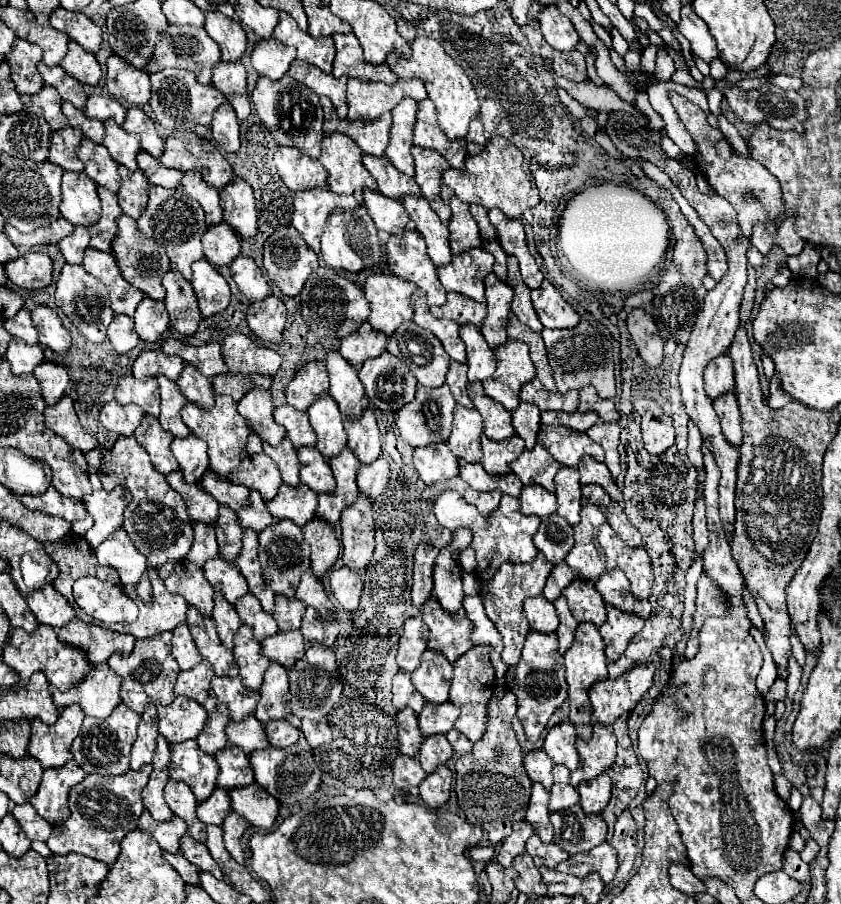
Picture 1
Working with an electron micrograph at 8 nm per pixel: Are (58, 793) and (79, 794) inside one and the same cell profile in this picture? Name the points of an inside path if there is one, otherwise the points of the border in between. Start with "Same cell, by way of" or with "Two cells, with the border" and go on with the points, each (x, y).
Two cells, with the border (53, 828), (62, 825), (62, 823), (65, 823), (66, 819), (70, 817), (71, 811), (68, 805), (70, 789), (74, 785), (81, 783), (87, 774)

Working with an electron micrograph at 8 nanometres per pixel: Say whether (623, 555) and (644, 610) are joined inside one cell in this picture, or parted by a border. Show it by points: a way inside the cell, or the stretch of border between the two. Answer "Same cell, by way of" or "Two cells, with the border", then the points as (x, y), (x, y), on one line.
Two cells, with the border (607, 569), (618, 568), (622, 570), (629, 579), (630, 589), (635, 598), (648, 600)

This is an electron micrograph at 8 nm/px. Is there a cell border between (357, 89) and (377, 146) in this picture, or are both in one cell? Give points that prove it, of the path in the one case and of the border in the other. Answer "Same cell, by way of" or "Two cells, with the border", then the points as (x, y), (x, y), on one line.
Two cells, with the border (347, 118), (350, 118), (354, 121), (371, 121), (372, 119), (377, 119), (378, 117), (380, 117), (380, 115), (385, 114), (385, 112), (391, 112)

